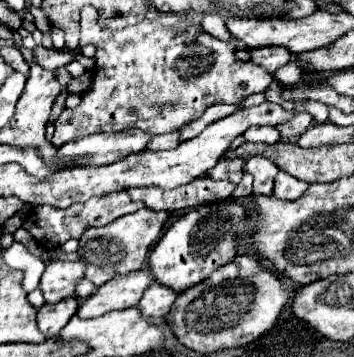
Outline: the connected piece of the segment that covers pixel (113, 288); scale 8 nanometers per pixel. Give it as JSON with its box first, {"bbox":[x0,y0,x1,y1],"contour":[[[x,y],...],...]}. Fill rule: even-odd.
{"bbox":[78,270,154,318],"contour":[[[138,270],[132,274],[122,274],[112,278],[110,282],[96,288],[78,308],[80,318],[98,318],[112,310],[126,310],[138,306],[146,286],[154,282],[148,270]]]}

